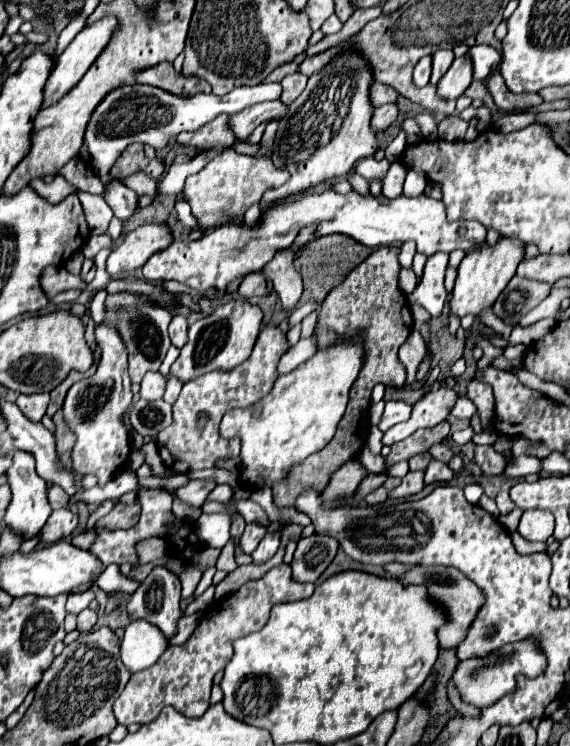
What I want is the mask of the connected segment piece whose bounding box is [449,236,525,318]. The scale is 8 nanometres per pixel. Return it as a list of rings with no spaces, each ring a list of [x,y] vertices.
[[[501,236],[495,246],[483,246],[483,248],[475,248],[473,252],[467,252],[463,262],[459,264],[457,282],[451,292],[451,300],[449,300],[451,312],[459,318],[465,314],[479,316],[479,312],[489,308],[489,304],[497,300],[499,292],[505,290],[509,280],[515,276],[517,264],[523,262],[523,256],[525,256],[525,244],[521,244],[519,240],[509,240],[505,236]]]

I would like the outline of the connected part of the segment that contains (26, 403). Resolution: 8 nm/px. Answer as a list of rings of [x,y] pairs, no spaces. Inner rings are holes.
[[[21,394],[15,402],[19,406],[19,410],[33,422],[41,422],[41,418],[45,416],[45,410],[49,406],[49,394],[31,394],[25,396]]]

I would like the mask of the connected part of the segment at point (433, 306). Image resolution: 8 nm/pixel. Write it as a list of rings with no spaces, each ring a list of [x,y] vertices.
[[[437,252],[427,258],[425,264],[425,274],[419,286],[407,296],[409,300],[415,300],[421,304],[433,318],[439,318],[447,300],[447,290],[445,290],[445,270],[447,270],[449,254]]]

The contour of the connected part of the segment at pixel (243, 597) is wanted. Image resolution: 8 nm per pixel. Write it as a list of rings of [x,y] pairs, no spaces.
[[[279,564],[271,568],[263,578],[245,582],[231,596],[215,600],[207,608],[197,630],[183,646],[169,646],[149,670],[135,672],[131,676],[129,684],[113,704],[117,722],[123,726],[135,722],[145,724],[155,720],[165,706],[173,706],[177,712],[189,718],[201,718],[209,708],[209,694],[215,672],[223,670],[233,658],[233,640],[261,630],[275,604],[309,598],[313,590],[313,584],[299,584],[291,578],[291,566]]]

